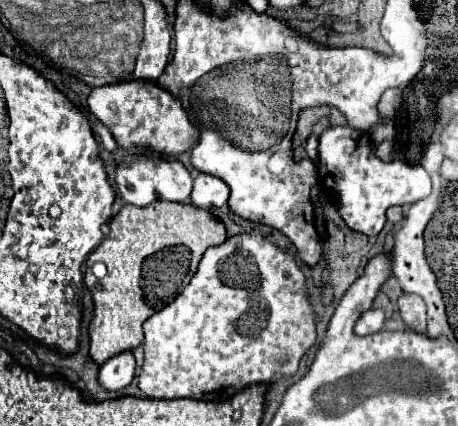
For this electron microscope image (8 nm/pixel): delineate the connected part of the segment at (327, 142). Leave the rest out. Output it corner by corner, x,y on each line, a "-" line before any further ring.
335,126
319,136
319,182
335,196
337,210
349,228
375,236
385,224
389,206
413,204
431,194
431,178
423,166
409,166
401,160
383,162
369,146
367,132
351,126

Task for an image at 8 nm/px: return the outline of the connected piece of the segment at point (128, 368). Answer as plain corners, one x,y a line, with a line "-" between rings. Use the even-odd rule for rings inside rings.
123,352
111,360
107,360
99,368
99,384
105,390
123,390
135,378
135,358
131,352

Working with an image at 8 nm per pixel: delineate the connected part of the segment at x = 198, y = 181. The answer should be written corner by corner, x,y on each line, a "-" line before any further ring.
197,174
193,180
193,192
191,192
191,204
197,208
221,208
227,204
229,188
223,180
211,176
211,174

